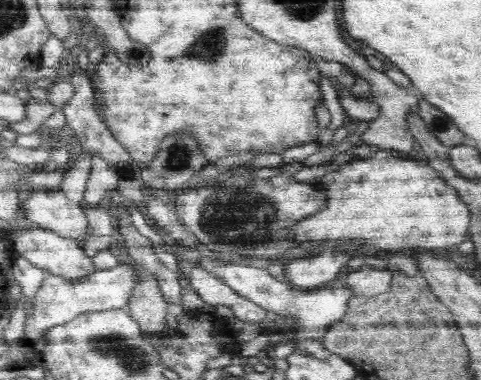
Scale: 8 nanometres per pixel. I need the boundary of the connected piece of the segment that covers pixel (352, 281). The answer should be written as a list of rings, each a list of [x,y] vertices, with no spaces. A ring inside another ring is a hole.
[[[364,265],[359,270],[347,270],[344,278],[346,288],[352,292],[352,296],[372,296],[383,294],[389,290],[392,280],[392,271],[378,270],[374,267]]]

